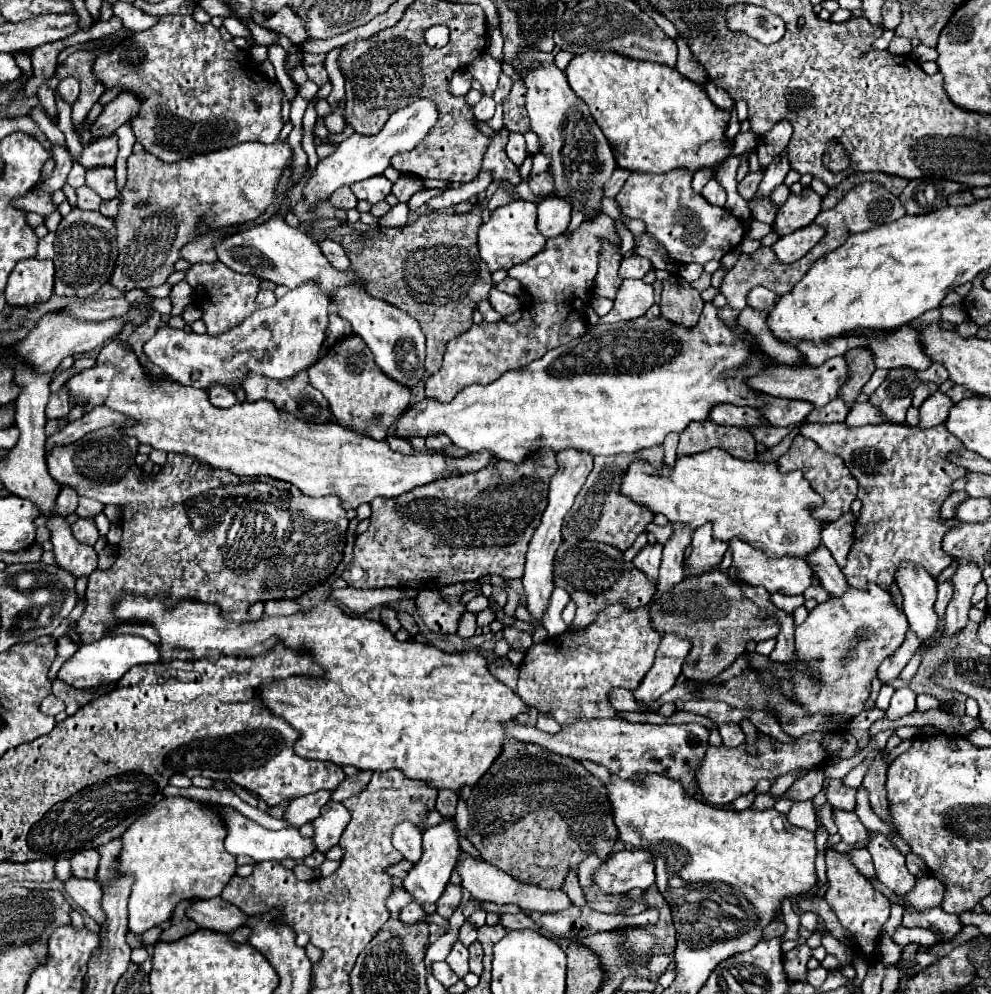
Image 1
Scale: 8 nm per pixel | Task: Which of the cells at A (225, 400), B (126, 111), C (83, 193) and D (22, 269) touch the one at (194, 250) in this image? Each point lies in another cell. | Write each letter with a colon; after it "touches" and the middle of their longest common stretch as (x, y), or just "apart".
A: apart
B: apart
C: apart
D: apart

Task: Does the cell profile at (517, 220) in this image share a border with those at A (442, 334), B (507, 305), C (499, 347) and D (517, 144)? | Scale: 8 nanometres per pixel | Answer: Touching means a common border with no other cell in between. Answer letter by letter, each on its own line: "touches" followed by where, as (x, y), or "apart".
A: touches (479, 251)
B: apart
C: touches (531, 257)
D: apart

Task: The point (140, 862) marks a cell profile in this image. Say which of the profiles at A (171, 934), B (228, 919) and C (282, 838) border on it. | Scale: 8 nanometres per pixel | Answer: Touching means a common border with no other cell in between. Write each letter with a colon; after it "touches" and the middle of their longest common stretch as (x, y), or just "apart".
A: touches (177, 905)
B: touches (203, 898)
C: touches (226, 832)

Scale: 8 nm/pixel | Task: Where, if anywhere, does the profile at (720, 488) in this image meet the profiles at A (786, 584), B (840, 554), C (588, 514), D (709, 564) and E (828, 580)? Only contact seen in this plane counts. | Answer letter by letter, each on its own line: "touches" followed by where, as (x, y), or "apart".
A: touches (763, 550)
B: touches (820, 534)
C: touches (622, 478)
D: touches (711, 532)
E: touches (812, 550)

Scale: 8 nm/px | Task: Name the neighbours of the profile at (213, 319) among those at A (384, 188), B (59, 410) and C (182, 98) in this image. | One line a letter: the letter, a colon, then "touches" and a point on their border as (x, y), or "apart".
A: apart
B: apart
C: apart

